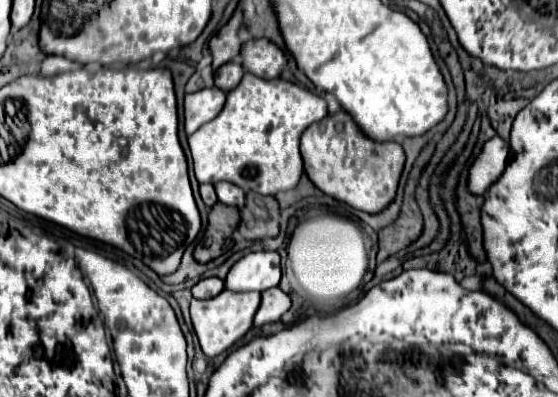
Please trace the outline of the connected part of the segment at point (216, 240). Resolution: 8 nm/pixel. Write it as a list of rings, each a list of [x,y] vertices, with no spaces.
[[[215,203],[209,213],[209,225],[205,229],[203,241],[195,247],[195,259],[199,263],[209,263],[221,255],[225,239],[233,235],[239,225],[239,209],[223,203]]]

